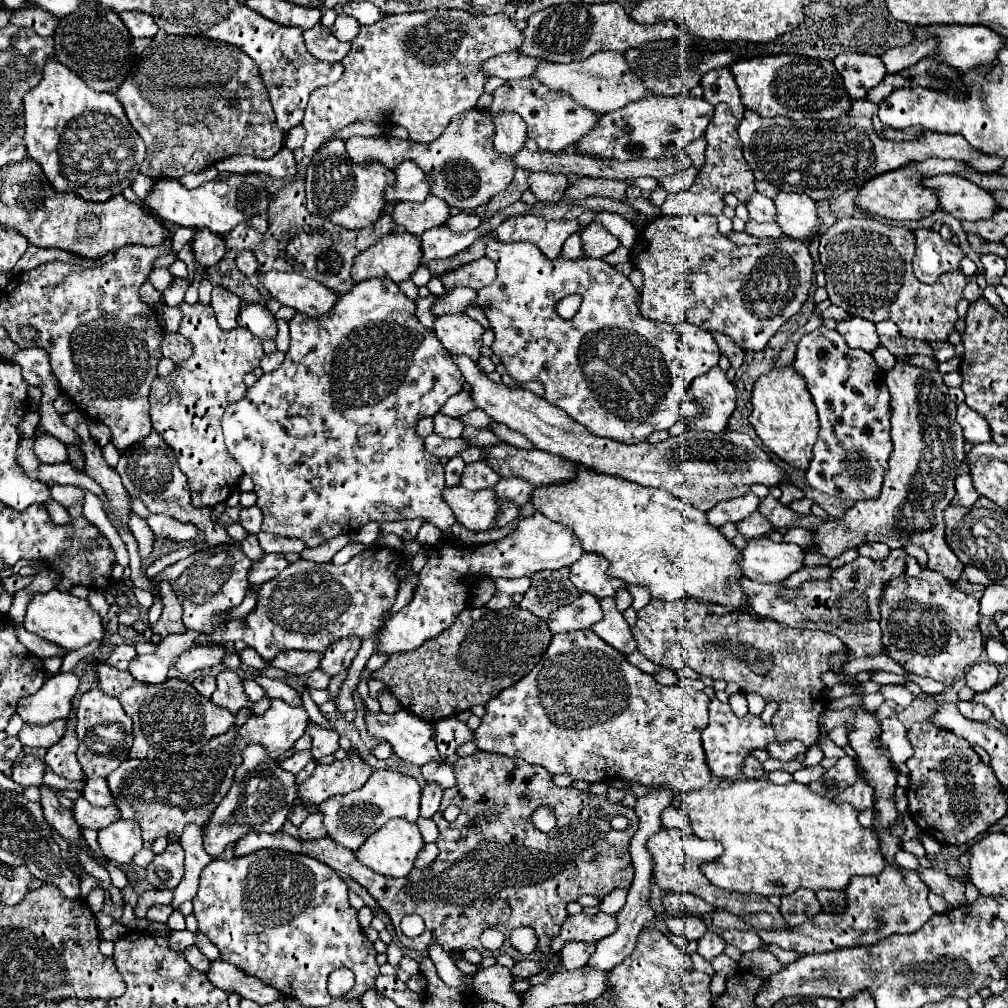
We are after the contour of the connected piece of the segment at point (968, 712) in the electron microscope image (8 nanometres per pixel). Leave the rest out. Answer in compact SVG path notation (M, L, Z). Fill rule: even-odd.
M958 702L958 710L962 712L962 716L966 716L968 720L974 720L974 722L988 722L990 716L992 716L992 712L982 704Z

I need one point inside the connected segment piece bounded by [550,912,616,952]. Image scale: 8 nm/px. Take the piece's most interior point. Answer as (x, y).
(580, 927)

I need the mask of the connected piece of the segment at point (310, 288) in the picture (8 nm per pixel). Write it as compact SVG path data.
M268 272L260 276L260 282L270 290L270 294L284 306L290 306L308 316L322 316L330 310L334 302L340 300L338 292L330 292L324 284L298 276L296 272Z

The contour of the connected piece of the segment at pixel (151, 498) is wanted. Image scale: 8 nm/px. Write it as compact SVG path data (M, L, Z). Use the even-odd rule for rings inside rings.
M152 432L150 436L146 436L146 440L142 440L140 444L136 444L134 448L126 450L124 454L120 454L116 472L120 474L122 484L124 484L124 488L128 490L128 494L130 494L130 496L138 496L138 498L146 504L146 508L148 508L150 512L166 514L166 516L176 518L176 520L180 520L180 522L194 522L194 524L204 532L204 542L198 542L198 544L194 544L194 546L182 547L163 555L147 568L146 576L155 577L167 566L188 557L188 554L198 552L198 550L214 548L214 546L218 546L218 544L236 544L220 524L216 524L216 522L210 520L208 508L194 508L194 506L190 504L190 490L188 490L188 484L186 484L186 476L180 472L172 448L170 448L156 432Z

